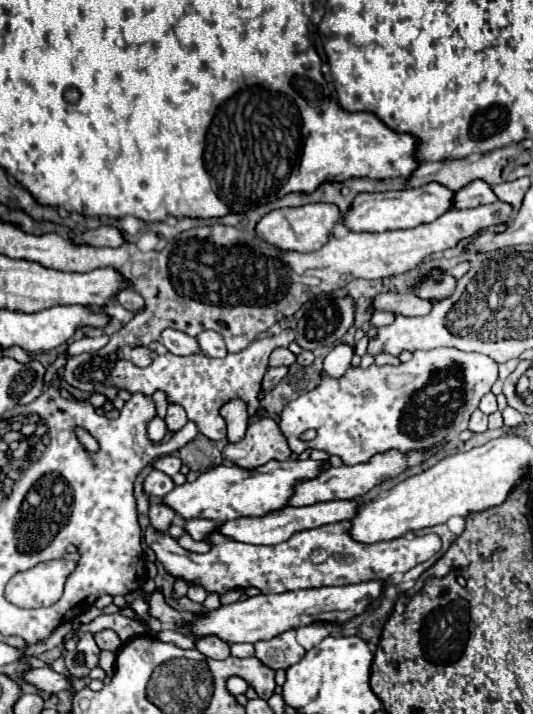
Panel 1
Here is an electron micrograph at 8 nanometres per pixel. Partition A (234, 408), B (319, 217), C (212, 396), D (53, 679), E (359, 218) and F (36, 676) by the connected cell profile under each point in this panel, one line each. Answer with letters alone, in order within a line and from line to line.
A
B
C
D F
E

